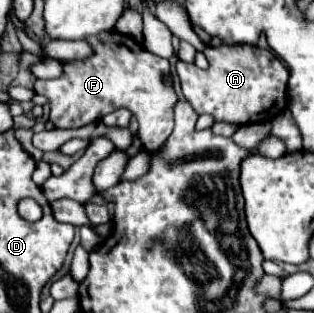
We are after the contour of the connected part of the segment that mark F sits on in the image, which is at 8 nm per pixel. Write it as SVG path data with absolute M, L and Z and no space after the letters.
M114 28L108 32L100 32L96 36L88 36L86 42L92 46L90 58L64 62L64 74L60 78L36 80L36 84L34 84L36 94L44 94L50 100L50 108L52 108L50 122L56 128L80 128L80 126L86 126L90 122L98 122L102 116L114 112L116 108L128 108L140 122L140 140L142 140L144 150L160 148L174 128L172 108L174 108L174 102L178 100L174 88L162 84L162 74L170 70L168 60L148 52L138 42L136 42L136 46L132 46L132 38L126 34L118 34Z

